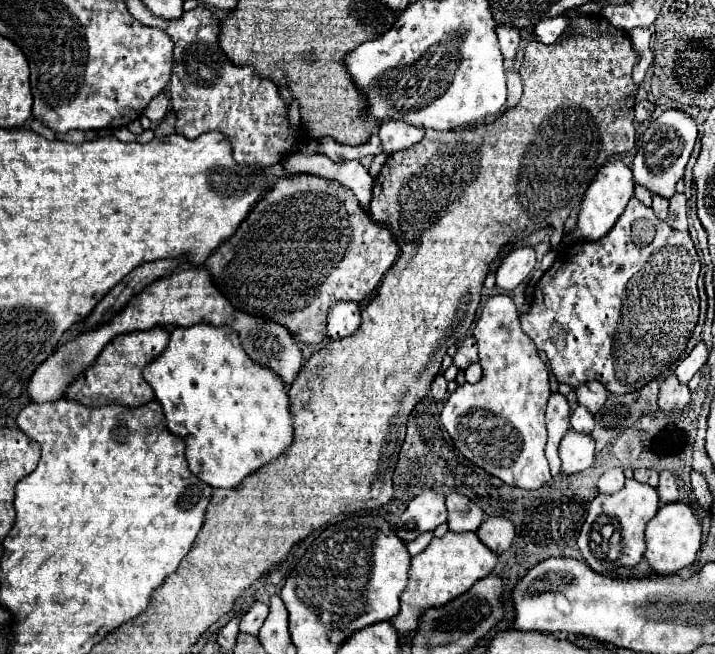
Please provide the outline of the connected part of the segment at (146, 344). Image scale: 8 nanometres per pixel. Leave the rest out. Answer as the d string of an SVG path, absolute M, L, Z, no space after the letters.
M155 327L149 331L133 331L133 333L115 337L105 345L101 355L93 363L93 367L89 367L69 387L65 397L79 401L87 407L99 407L111 401L117 401L129 407L139 407L149 403L151 399L155 399L155 395L151 391L151 385L143 379L143 369L147 367L147 363L151 363L151 359L157 359L157 355L163 353L167 339L169 339L169 331L165 331L163 327Z

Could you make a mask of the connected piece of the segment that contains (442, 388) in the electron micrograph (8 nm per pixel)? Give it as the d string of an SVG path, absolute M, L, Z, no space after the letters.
M439 373L439 375L435 377L433 385L431 385L431 395L433 395L435 401L441 401L441 399L445 397L445 393L447 393L447 381L445 381L445 377Z

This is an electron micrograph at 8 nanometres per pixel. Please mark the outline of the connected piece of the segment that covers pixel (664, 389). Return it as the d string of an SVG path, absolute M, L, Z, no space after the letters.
M669 375L659 389L659 411L681 411L691 399L687 385L679 383L675 375Z

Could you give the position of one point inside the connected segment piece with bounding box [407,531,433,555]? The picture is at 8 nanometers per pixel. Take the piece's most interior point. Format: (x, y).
(422, 541)

